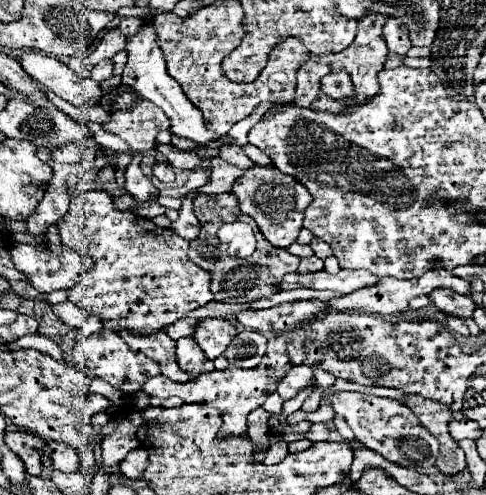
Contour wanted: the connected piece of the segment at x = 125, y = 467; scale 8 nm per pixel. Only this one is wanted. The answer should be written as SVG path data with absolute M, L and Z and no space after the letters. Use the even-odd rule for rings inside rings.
M134 449L120 463L120 473L128 479L138 479L146 471L146 449Z

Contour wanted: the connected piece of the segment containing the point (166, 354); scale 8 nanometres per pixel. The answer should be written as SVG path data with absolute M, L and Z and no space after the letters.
M118 331L118 335L128 343L128 347L132 351L142 351L144 355L148 355L150 359L154 357L154 361L160 363L162 367L162 375L166 375L168 379L172 381L188 381L190 377L178 367L176 363L176 355L174 355L174 341L164 333L164 331L158 331L158 333L152 333L150 337L148 335L136 335L136 333L128 333L128 331Z

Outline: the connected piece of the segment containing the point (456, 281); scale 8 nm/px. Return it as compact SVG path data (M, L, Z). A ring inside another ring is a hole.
M428 271L424 273L422 277L414 277L414 279L394 279L394 277L382 277L376 285L370 285L370 287L362 287L362 289L356 289L348 295L342 295L342 297L334 297L328 301L330 309L332 311L340 311L340 313L352 313L352 311L358 311L358 313L380 313L380 315L398 315L398 313L404 313L408 309L408 303L410 299L418 297L418 295L424 295L424 293L430 293L432 289L436 287L450 287L458 293L470 293L470 279L462 279L462 277L456 277L452 275L450 271Z

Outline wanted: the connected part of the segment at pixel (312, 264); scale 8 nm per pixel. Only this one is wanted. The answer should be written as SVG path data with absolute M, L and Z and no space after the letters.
M312 255L312 257L304 257L304 259L300 261L300 265L298 265L298 271L300 271L300 273L322 271L322 269L324 269L324 261L322 261L322 259L318 259L316 255Z

